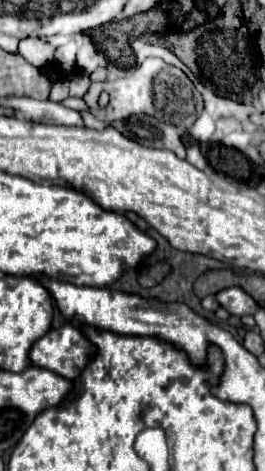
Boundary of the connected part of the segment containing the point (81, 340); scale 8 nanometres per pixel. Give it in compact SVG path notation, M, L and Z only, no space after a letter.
M74 326L50 330L32 348L32 364L60 374L68 380L80 376L82 368L94 358L94 344Z

